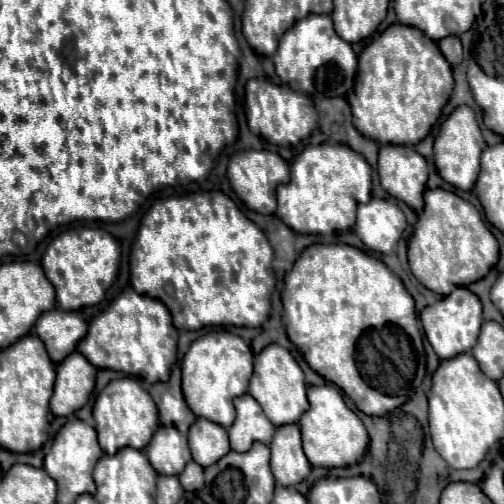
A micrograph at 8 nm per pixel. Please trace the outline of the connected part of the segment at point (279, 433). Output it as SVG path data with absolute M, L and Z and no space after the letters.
M296 423L276 427L274 439L270 443L272 459L270 467L280 485L298 485L310 475L312 465L304 457L300 445L300 427Z

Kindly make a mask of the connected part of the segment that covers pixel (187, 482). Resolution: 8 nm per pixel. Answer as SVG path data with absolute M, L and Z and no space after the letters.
M190 461L178 475L178 479L186 491L198 491L204 485L204 469L196 465L196 461Z

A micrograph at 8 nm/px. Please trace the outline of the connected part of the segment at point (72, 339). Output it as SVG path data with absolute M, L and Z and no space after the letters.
M64 309L42 313L34 325L36 335L44 341L54 363L60 363L76 349L78 341L86 335L86 329L86 321L76 311L68 313Z

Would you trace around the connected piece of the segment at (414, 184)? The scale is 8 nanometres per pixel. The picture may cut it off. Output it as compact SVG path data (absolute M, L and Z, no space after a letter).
M380 145L378 175L382 189L404 201L416 213L424 207L426 191L426 159L406 145Z

